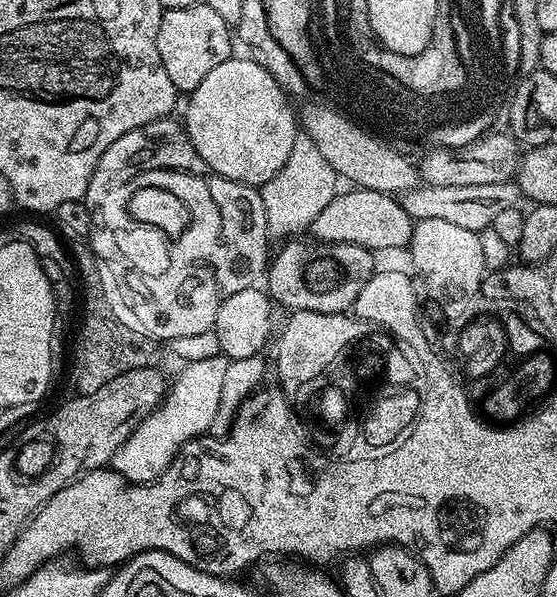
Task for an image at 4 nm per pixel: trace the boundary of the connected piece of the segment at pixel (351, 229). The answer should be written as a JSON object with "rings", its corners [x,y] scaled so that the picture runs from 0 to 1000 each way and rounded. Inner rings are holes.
{"rings":[[[623,315],[623,323],[607,320],[582,353],[557,374],[555,389],[571,407],[603,410],[645,410],[666,420],[679,417],[727,419],[740,400],[743,369],[725,353],[720,335],[697,323],[666,317]]]}

